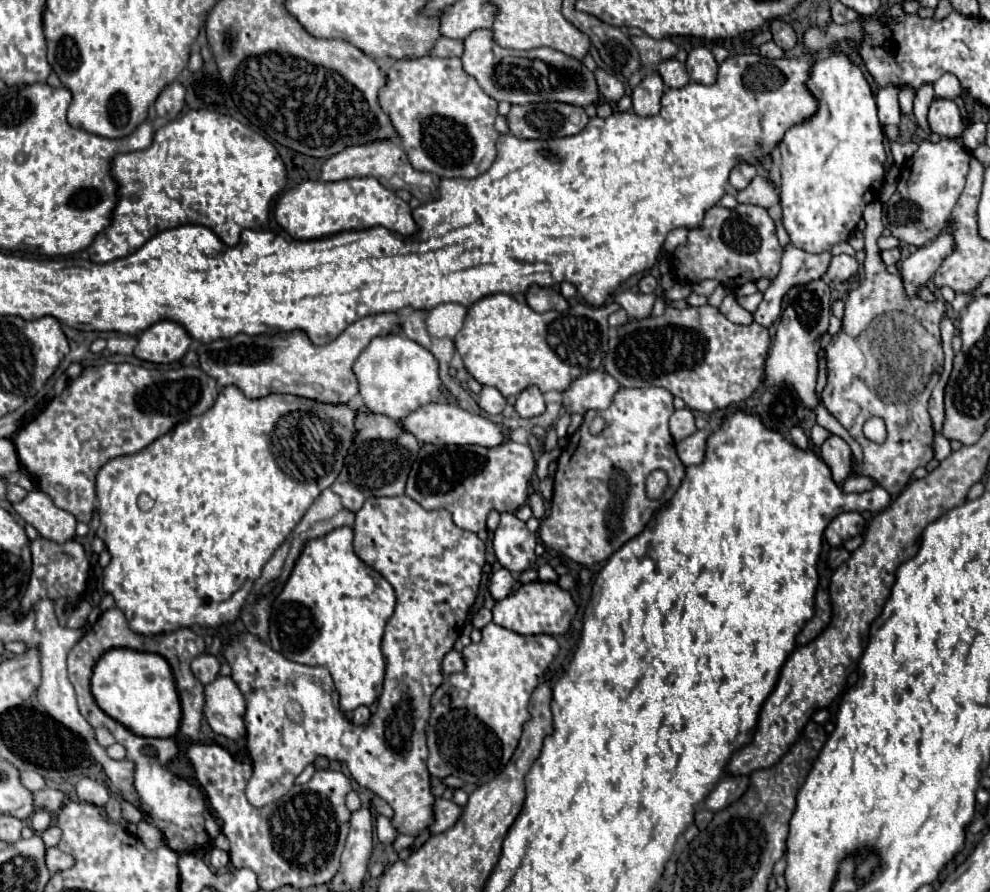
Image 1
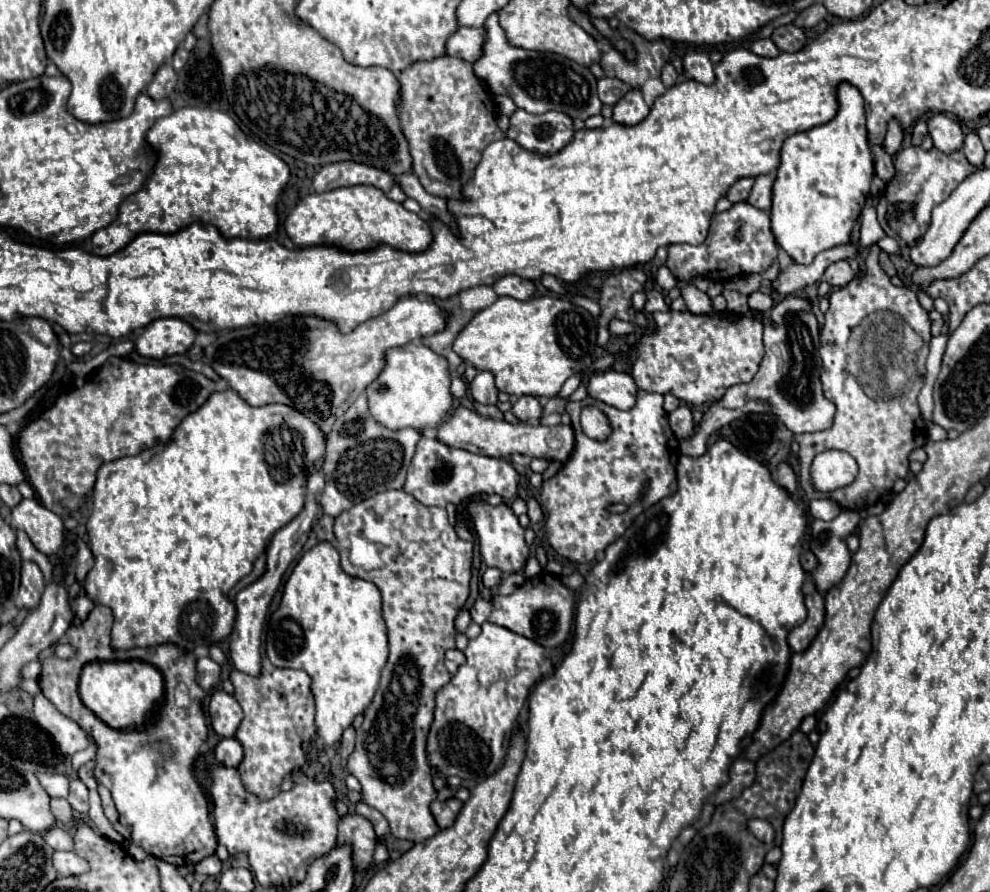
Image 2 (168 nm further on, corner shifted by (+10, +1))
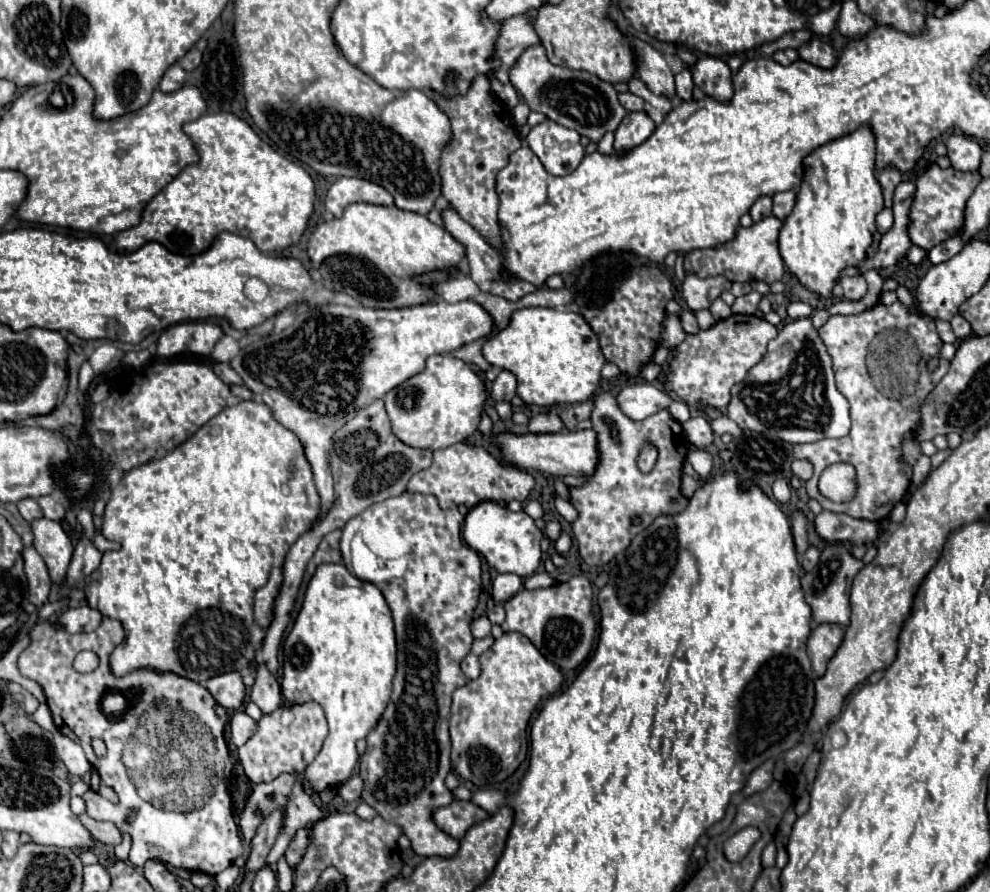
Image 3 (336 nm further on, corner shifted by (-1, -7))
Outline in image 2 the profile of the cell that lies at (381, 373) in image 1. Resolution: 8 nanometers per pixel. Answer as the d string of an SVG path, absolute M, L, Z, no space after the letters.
M411 343L401 349L387 351L385 361L387 363L381 375L367 387L369 411L373 419L379 421L383 427L395 431L407 427L413 427L417 431L437 429L453 409L447 359L425 345Z

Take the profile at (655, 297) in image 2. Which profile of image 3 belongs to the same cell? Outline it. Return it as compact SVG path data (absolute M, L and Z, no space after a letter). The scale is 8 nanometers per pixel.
M682 309L680 323L682 323L682 329L686 333L698 333L698 323L696 323L696 317L694 317L694 313L690 309Z

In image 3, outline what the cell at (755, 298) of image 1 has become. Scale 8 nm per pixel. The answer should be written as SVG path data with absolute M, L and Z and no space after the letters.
M716 299L716 301L710 305L710 313L712 313L712 317L714 317L716 321L718 321L718 319L726 319L726 317L732 315L730 307L728 307L722 299Z

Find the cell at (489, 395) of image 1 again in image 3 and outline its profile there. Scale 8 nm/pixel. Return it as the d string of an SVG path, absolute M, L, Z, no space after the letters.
M500 371L490 387L494 401L510 401L516 395L516 377L510 371Z

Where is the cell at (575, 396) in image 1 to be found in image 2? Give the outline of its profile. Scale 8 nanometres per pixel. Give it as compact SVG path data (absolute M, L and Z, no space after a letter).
M605 371L591 375L587 379L587 389L591 397L621 411L627 411L635 405L635 397L639 391L635 379L629 373L619 371Z

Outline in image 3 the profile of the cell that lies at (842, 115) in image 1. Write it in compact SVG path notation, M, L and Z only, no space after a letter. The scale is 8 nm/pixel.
M864 123L856 131L838 137L804 157L804 175L796 191L796 205L780 229L780 255L786 267L798 277L798 281L818 295L830 297L840 271L844 267L858 265L860 261L864 261L872 243L872 235L876 231L874 217L884 207L882 187L876 179L874 155L876 139L872 127Z

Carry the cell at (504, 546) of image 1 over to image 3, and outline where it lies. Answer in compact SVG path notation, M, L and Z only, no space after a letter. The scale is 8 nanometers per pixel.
M494 501L478 503L468 511L462 535L464 535L464 541L474 551L482 553L488 565L494 567L498 573L514 573L524 579L524 577L530 577L540 565L542 531L534 525L534 519L528 517L524 511L514 513Z

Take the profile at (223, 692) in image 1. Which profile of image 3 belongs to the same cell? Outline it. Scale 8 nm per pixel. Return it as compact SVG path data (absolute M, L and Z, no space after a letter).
M238 709L230 719L230 731L232 731L232 737L230 737L232 743L240 747L256 733L256 721L250 715L246 715L242 709Z

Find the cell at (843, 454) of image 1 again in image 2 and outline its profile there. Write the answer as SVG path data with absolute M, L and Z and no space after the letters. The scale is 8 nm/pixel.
M787 297L771 309L769 325L763 329L763 347L765 355L759 365L757 375L749 383L731 385L727 393L713 403L695 435L691 439L681 439L681 453L699 457L707 451L707 437L739 419L747 413L771 413L793 433L815 433L825 431L833 425L835 405L823 397L823 387L819 379L821 357L819 357L819 325L811 311L811 305L803 297Z

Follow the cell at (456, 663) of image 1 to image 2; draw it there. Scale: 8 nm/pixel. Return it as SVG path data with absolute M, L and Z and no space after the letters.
M451 649L445 655L445 667L449 669L449 673L455 673L459 669L459 665L463 665L463 661L465 661L465 655L459 649Z

